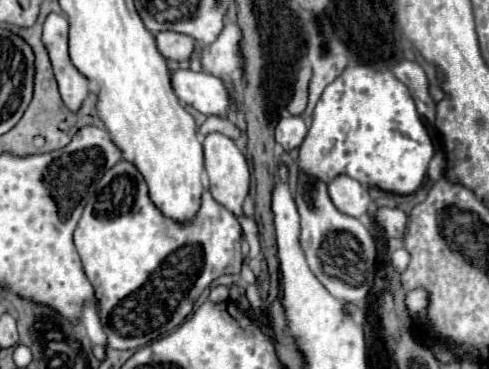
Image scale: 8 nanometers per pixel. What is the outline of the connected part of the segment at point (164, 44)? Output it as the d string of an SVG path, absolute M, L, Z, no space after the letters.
M159 32L159 34L155 34L155 40L157 40L159 52L167 60L185 62L195 52L195 40L191 36L187 36L187 34L179 34L179 32Z

